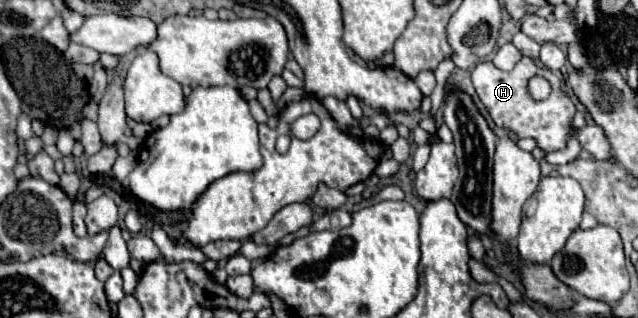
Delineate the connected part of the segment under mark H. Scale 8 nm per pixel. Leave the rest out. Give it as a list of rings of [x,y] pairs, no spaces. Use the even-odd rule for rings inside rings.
[[[522,56],[518,60],[518,64],[514,66],[514,70],[510,70],[510,72],[498,70],[492,62],[478,64],[472,70],[472,82],[496,126],[514,132],[518,138],[534,138],[536,146],[542,148],[544,152],[554,152],[554,150],[566,148],[568,136],[570,136],[570,122],[576,112],[576,106],[574,106],[572,98],[562,90],[562,76],[554,74],[548,68],[534,64],[532,58]],[[532,76],[544,76],[552,84],[552,94],[542,102],[532,100],[526,92],[526,78],[532,78]]]

